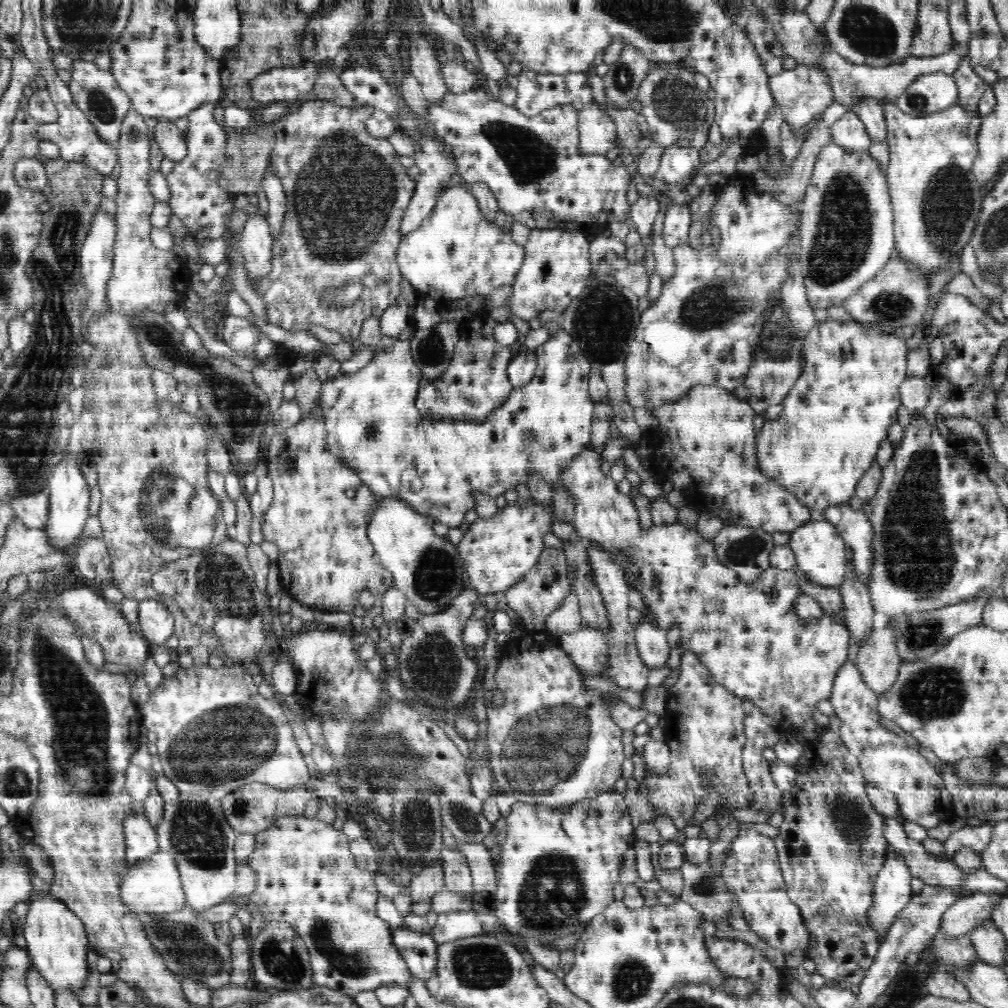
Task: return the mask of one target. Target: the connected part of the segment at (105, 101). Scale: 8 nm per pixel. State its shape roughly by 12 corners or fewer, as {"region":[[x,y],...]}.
{"region":[[72,61],[74,103],[116,146],[131,111],[112,71]]}

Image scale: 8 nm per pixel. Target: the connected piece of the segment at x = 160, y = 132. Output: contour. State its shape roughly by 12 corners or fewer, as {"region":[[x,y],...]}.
{"region":[[164,117],[154,138],[164,157],[181,161],[187,153],[185,136]]}

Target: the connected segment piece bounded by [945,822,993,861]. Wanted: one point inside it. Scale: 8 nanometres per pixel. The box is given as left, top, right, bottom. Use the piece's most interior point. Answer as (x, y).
(976, 838)

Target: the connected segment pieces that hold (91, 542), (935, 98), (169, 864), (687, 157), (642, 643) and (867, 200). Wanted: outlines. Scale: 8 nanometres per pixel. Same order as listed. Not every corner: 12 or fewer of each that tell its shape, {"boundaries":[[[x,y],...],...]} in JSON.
{"boundaries":[[[101,538],[80,544],[71,567],[96,590],[113,582]],[[916,77],[896,106],[912,116],[954,106],[954,77]],[[159,850],[128,868],[122,902],[136,916],[187,904],[180,871]],[[674,144],[662,152],[654,177],[666,184],[688,180],[697,149]],[[645,613],[635,628],[640,658],[650,669],[667,666],[667,631]],[[830,141],[800,213],[812,309],[840,307],[895,251],[887,175]]]}

